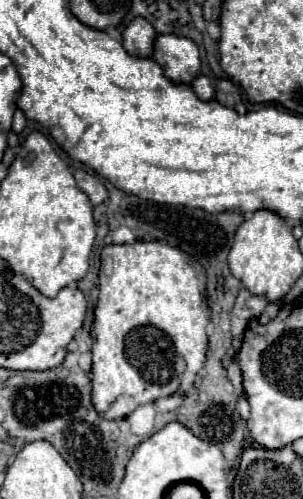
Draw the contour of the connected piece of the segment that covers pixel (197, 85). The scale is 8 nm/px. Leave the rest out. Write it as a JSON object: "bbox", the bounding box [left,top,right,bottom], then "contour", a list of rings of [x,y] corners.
{"bbox":[191,74,215,98],"contour":[[[203,74],[195,76],[195,80],[191,82],[191,86],[193,86],[195,94],[199,94],[199,98],[213,98],[215,96],[215,90],[211,86],[211,80],[207,76],[203,76]]]}

